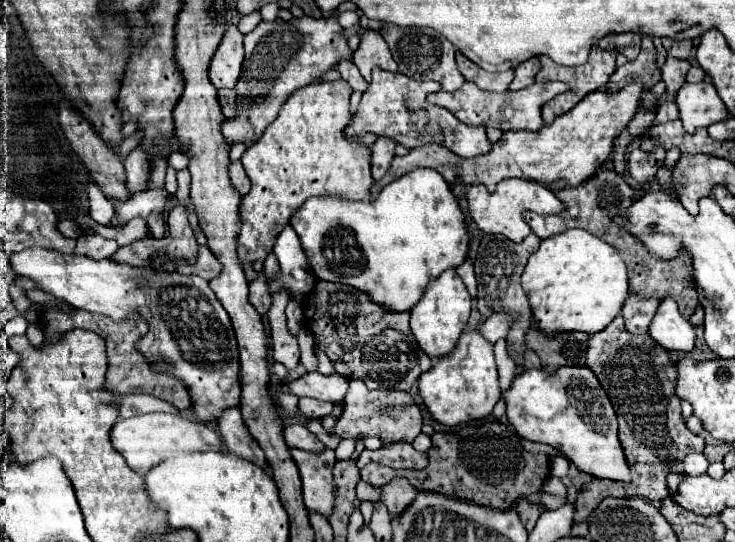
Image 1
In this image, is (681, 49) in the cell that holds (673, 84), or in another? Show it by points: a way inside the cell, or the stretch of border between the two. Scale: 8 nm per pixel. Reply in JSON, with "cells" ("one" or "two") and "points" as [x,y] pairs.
{"cells":"two","points":[[668,56],[674,57],[675,59],[688,60]]}

